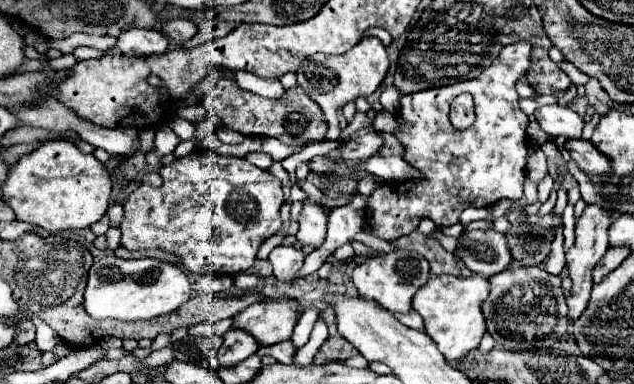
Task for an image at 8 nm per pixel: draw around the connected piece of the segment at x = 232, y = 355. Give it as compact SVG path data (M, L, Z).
M230 328L224 334L222 348L218 350L220 366L238 364L246 360L248 356L256 354L256 348L260 348L260 344L254 336L248 336L248 332L242 332L242 328Z

